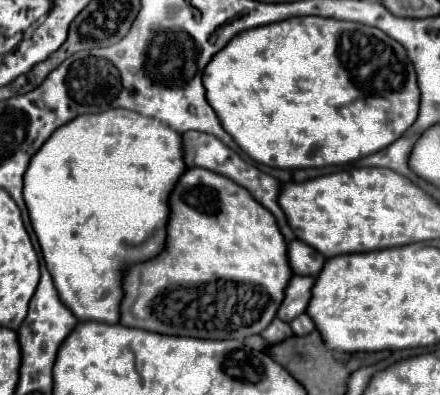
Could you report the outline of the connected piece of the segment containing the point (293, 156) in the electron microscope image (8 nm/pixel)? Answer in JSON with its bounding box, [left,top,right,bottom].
[203,16,419,170]

